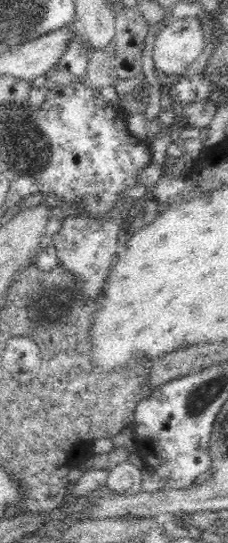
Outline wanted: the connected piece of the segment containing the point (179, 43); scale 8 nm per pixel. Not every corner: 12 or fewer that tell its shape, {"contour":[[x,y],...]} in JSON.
{"contour":[[203,17],[169,20],[154,66],[184,74],[206,45]]}

